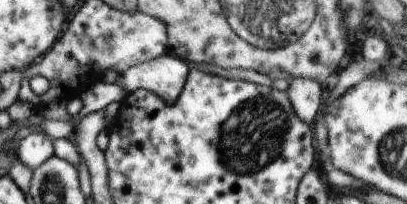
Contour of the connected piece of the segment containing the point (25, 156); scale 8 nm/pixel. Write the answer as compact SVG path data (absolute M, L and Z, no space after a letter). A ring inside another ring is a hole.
M32 131L31 134L20 140L16 158L23 166L33 170L49 160L53 154L51 138L43 132Z

